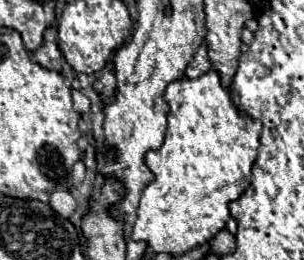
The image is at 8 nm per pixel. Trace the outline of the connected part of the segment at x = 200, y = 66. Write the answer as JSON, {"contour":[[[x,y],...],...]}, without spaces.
{"contour":[[[202,44],[197,53],[195,53],[193,61],[191,61],[186,68],[185,75],[191,79],[195,79],[203,75],[203,73],[207,73],[210,68],[211,63],[209,59],[207,59],[207,48],[204,44]]]}

